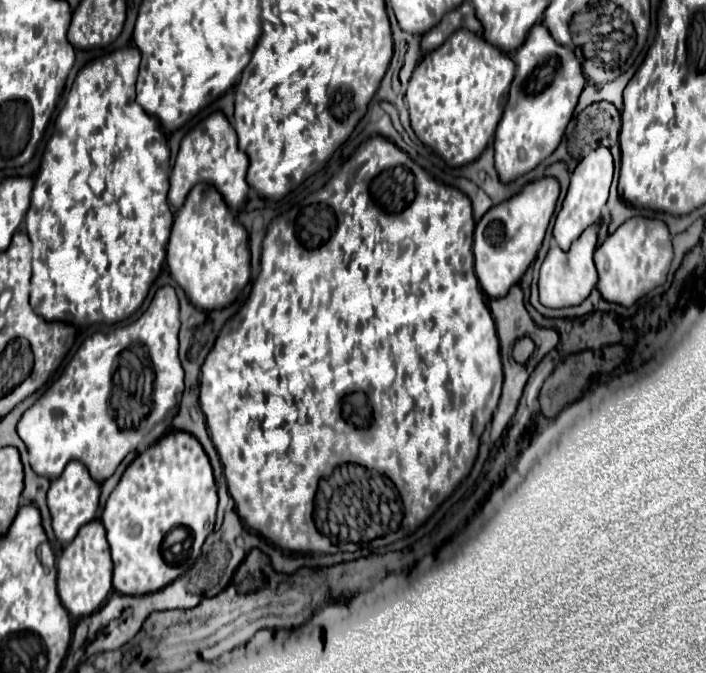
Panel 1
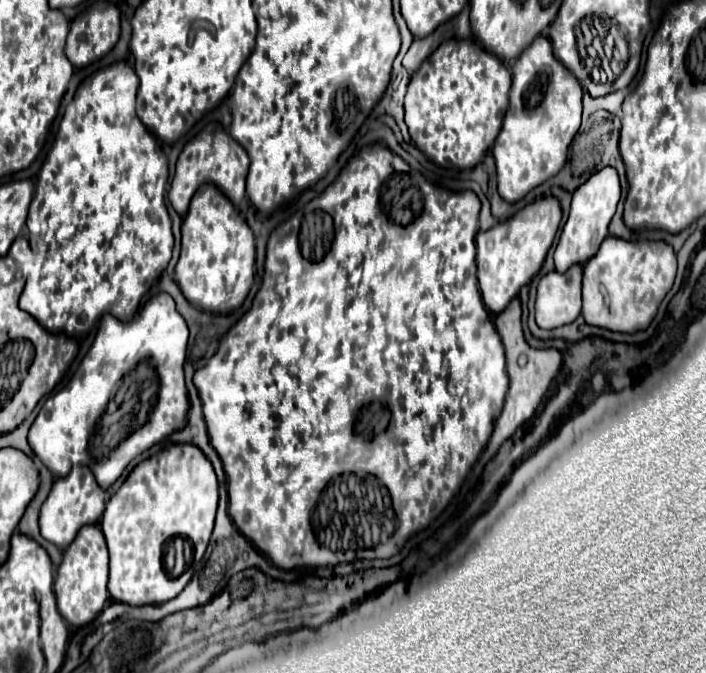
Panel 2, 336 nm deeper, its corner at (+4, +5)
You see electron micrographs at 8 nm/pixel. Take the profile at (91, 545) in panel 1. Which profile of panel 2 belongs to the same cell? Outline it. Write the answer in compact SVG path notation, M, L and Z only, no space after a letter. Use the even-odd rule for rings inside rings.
M86 525L82 527L82 531L78 531L74 543L64 551L64 559L54 579L56 605L64 621L68 621L74 627L82 627L94 621L108 601L106 583L108 583L108 549L104 533L98 525Z

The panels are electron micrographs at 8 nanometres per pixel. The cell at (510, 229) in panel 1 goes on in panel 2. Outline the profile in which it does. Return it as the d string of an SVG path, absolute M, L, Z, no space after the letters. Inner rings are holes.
M556 197L536 199L534 203L520 209L512 219L494 225L488 231L476 235L476 263L478 263L478 283L482 301L490 313L500 313L518 295L518 291L532 281L540 271L548 249L556 237L562 221L560 203Z

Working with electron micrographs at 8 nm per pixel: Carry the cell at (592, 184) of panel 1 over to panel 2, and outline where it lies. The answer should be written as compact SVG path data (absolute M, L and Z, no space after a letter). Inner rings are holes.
M604 167L602 171L594 173L582 187L574 191L570 217L562 229L560 243L554 251L558 273L566 273L572 265L584 265L588 259L592 259L598 253L600 243L608 235L608 223L616 213L618 201L620 201L620 183L618 183L618 173L612 167Z

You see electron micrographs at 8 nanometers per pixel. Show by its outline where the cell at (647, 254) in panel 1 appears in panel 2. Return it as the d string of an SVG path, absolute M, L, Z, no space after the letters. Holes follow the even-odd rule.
M606 237L602 241L602 247L598 251L598 255L594 259L590 259L584 265L584 281L582 281L582 317L588 325L594 327L602 327L602 329L610 329L610 331L618 331L618 333L636 333L636 331L644 331L648 329L648 325L652 323L662 299L666 297L666 293L672 289L674 285L674 277L676 277L676 255L672 251L672 247L664 241L624 241L624 239L616 239L616 237ZM604 285L610 297L610 305L608 305L608 315L606 317L596 317L598 315L598 305L596 301L600 301L596 297L596 287Z

